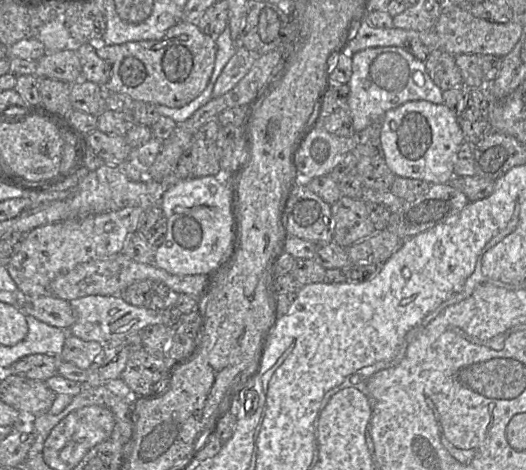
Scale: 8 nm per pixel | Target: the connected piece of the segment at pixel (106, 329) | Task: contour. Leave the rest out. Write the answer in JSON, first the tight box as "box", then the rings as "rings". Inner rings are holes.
{"box":[67,295,160,344],"rings":[[[90,295],[69,301],[74,312],[75,322],[67,329],[84,341],[96,341],[101,344],[110,341],[124,341],[133,333],[160,322],[160,315],[148,308],[128,304],[120,295]]]}

